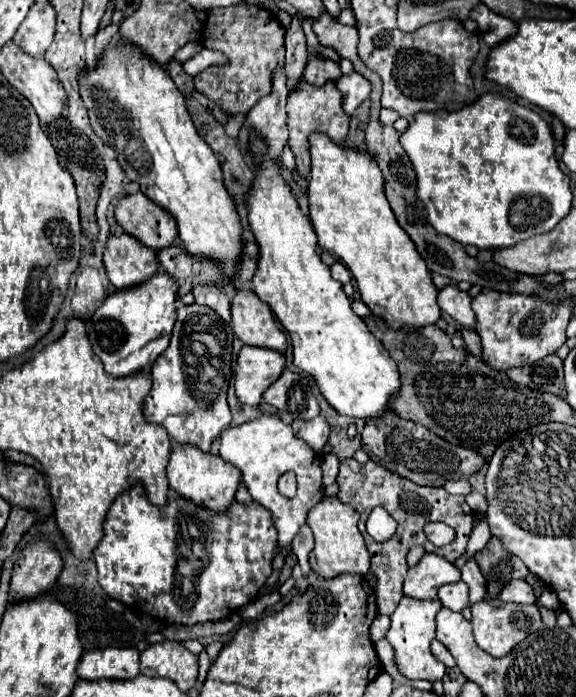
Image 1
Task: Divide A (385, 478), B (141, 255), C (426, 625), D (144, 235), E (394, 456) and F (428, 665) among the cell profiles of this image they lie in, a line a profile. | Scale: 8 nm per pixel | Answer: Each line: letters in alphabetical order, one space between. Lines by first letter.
A
B
C F
D
E

